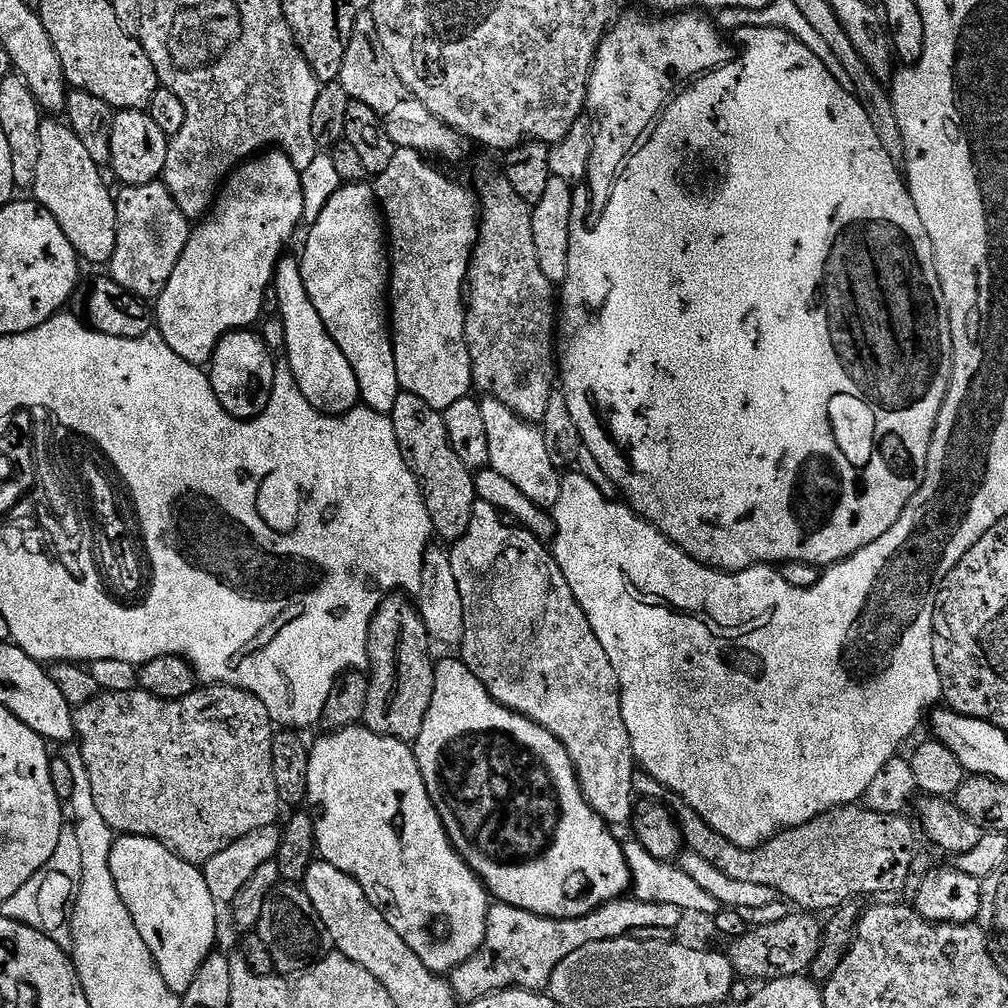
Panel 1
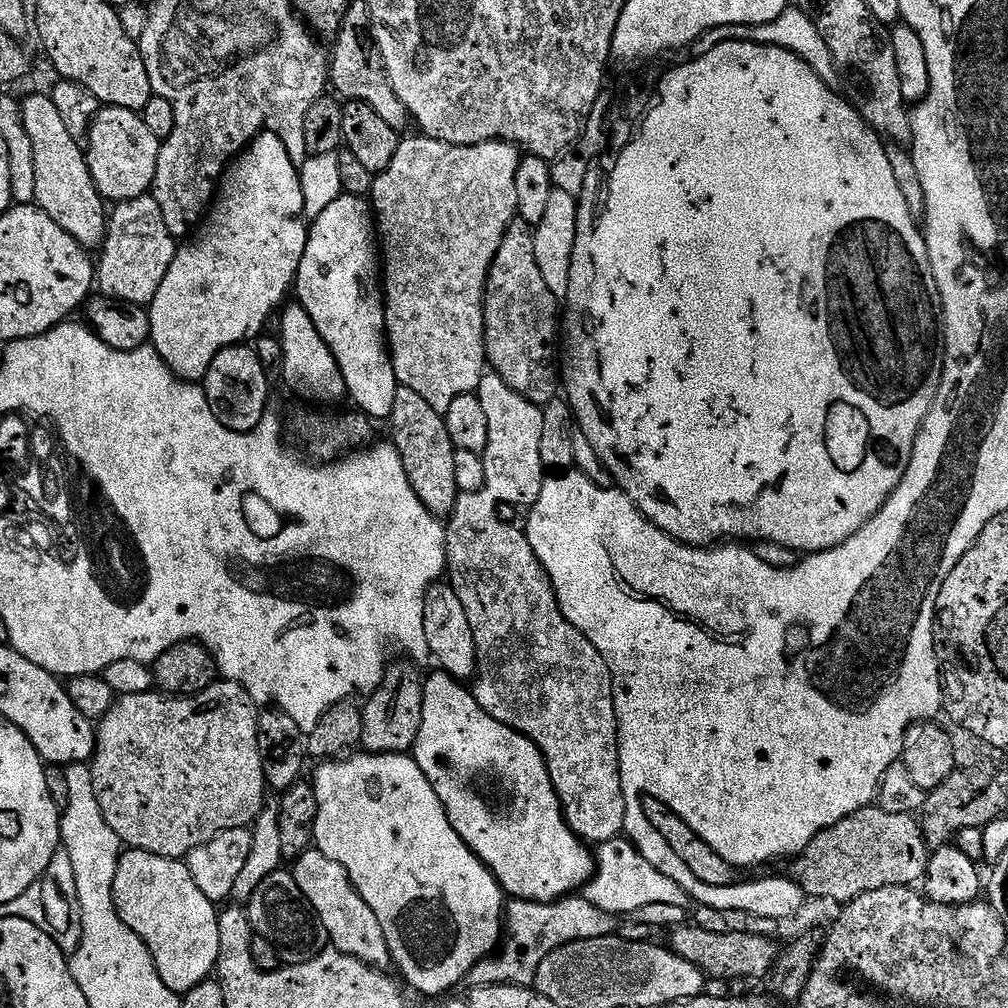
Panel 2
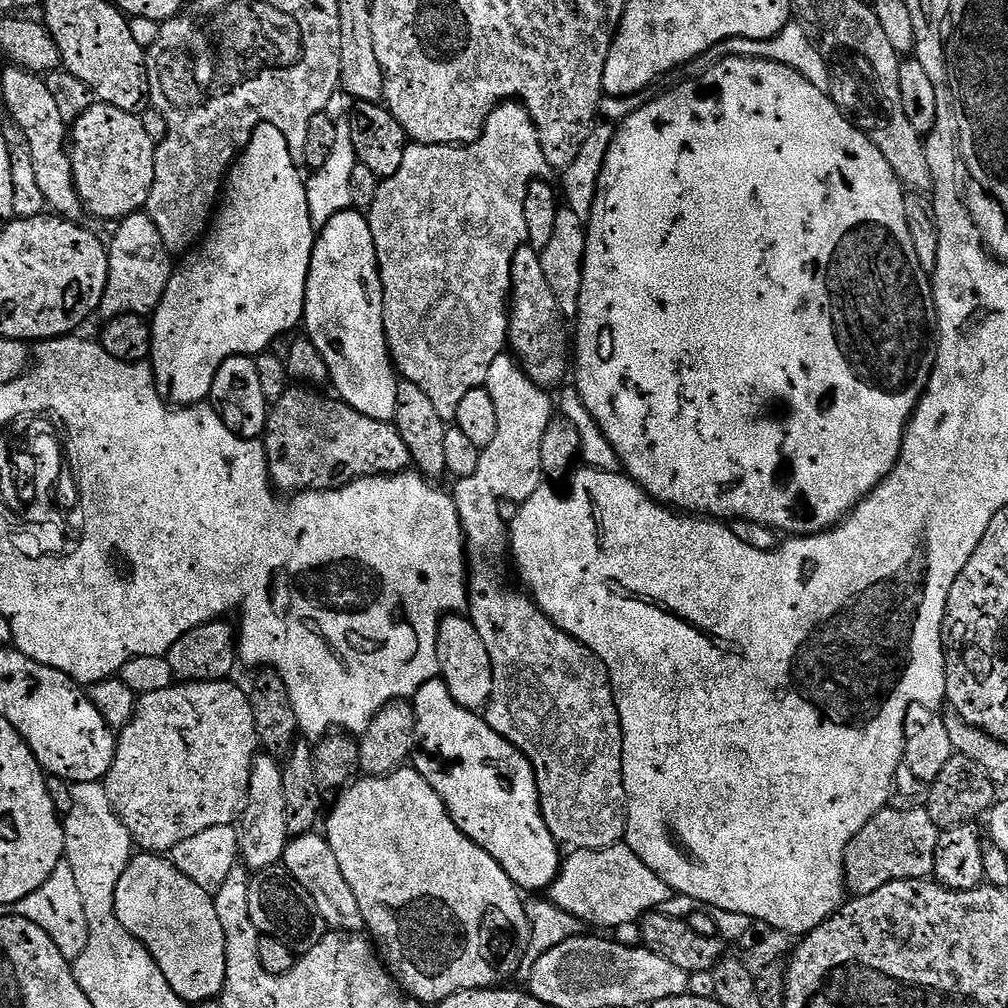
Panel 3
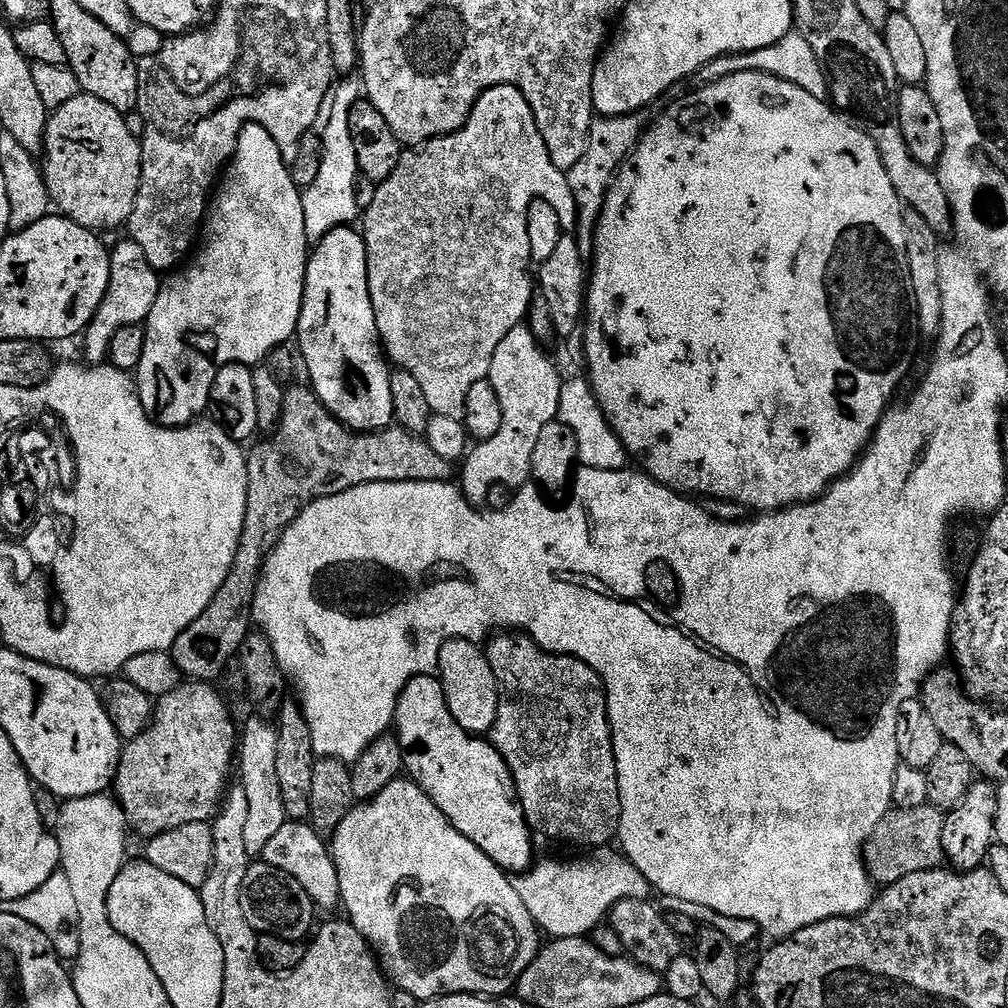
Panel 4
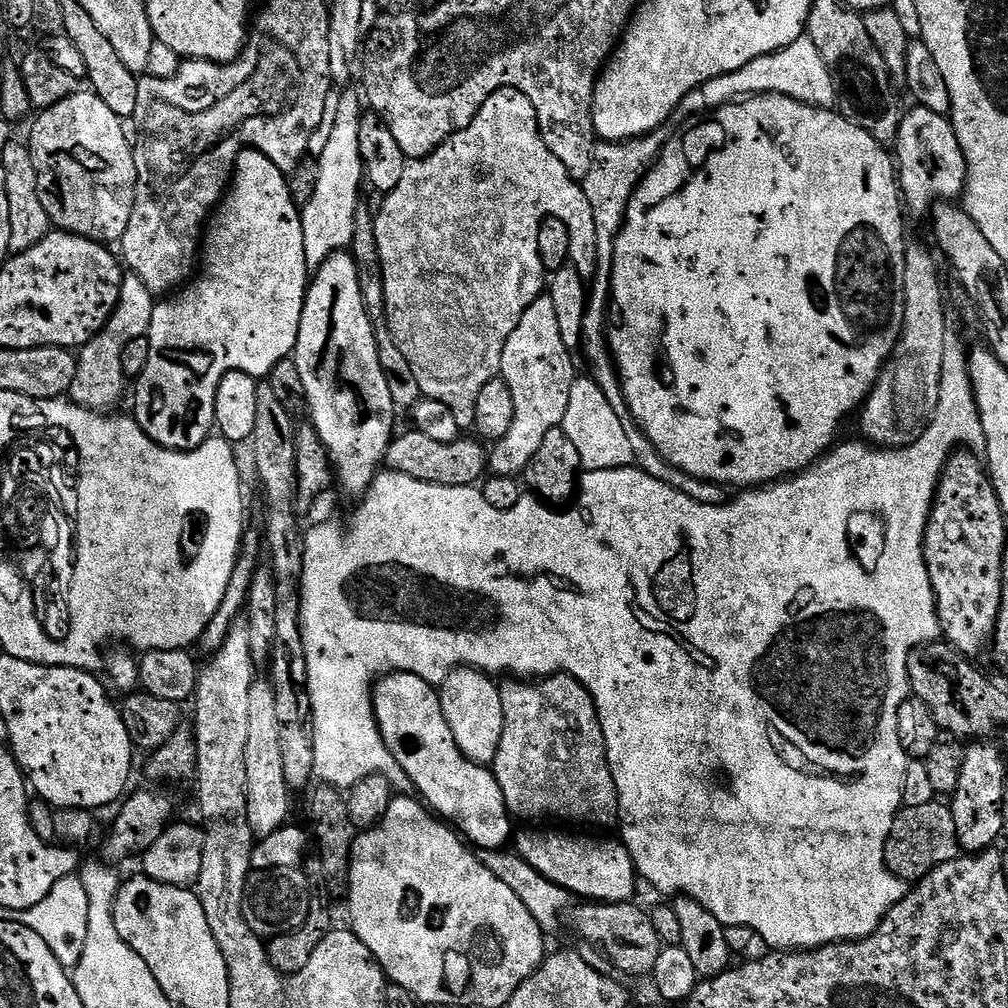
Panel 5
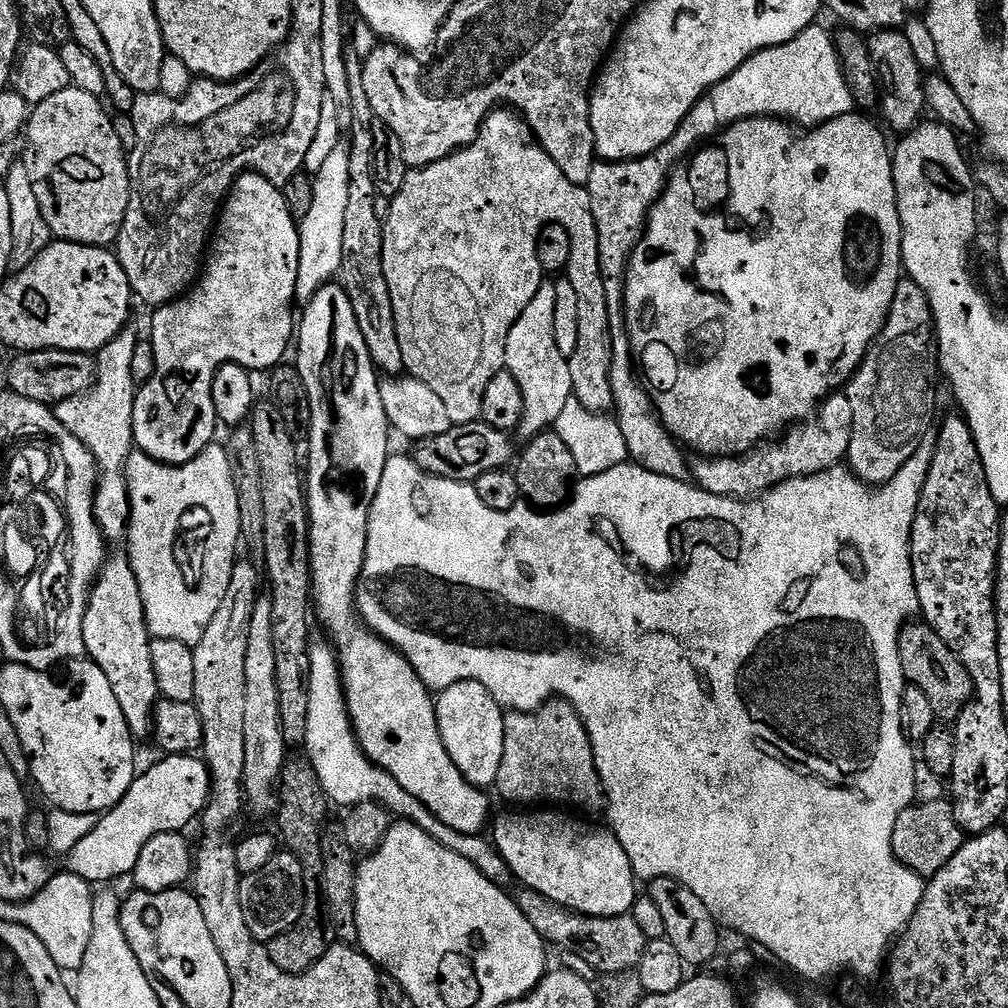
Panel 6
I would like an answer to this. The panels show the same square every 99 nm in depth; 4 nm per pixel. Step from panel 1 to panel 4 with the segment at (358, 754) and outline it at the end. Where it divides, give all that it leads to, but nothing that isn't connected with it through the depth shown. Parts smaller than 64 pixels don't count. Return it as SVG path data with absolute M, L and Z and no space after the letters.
M398 778L394 782L390 782L390 786L386 786L386 790L382 790L371 800L357 803L352 812L346 814L342 826L338 826L332 848L340 879L342 904L345 909L348 907L347 919L368 939L387 979L399 991L414 994L417 1002L435 1000L438 996L460 992L466 992L470 996L503 997L505 994L511 993L520 983L521 974L531 966L542 947L542 941L540 941L542 933L536 927L536 920L530 918L530 910L526 910L522 898L518 898L518 890L514 890L512 881L504 869L498 867L481 848L474 846L474 842L470 842L470 838L466 838L458 831L445 818L442 810L438 810L435 802L411 778Z

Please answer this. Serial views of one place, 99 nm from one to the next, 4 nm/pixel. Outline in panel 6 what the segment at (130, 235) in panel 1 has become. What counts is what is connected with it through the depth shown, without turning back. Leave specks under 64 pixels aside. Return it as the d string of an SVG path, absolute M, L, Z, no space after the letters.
M132 326L125 327L108 345L95 353L96 381L90 390L78 394L74 398L66 398L62 403L55 405L54 411L58 422L74 434L74 438L81 440L96 459L99 469L96 481L96 490L92 501L92 512L96 515L96 525L100 527L105 541L123 541L128 534L128 522L132 518L132 504L128 501L128 479L124 476L124 468L128 465L128 456L134 450L132 438L132 423L134 422L134 402L138 386L134 382L134 350L138 343L136 332Z

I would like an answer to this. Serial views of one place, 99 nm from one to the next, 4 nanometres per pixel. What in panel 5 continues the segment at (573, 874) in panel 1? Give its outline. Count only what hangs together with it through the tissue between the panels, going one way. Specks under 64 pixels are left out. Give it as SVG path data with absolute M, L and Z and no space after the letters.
M390 672L376 681L372 705L390 754L406 770L413 789L437 817L443 818L469 845L500 850L513 839L513 817L491 767L476 764L454 742L442 714L440 693L409 672Z

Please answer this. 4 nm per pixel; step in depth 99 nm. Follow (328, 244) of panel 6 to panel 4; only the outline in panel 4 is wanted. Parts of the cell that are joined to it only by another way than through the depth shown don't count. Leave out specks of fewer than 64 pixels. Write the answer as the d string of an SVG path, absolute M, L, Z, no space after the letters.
M344 78L335 85L330 96L330 107L326 112L328 125L322 131L324 141L324 157L322 158L322 171L314 186L303 189L304 221L309 241L319 242L324 236L353 223L352 219L358 216L356 206L356 181L358 169L356 155L354 154L354 138L350 138L348 119L352 107L362 98L362 84L356 78Z

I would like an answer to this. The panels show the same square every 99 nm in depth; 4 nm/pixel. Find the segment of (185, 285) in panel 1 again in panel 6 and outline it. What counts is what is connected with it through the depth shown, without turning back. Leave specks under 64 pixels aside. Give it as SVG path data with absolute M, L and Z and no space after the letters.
M243 172L236 183L232 186L232 191L228 193L214 225L214 239L210 244L210 255L206 260L206 267L199 277L198 283L183 298L177 298L171 303L161 304L155 309L152 316L152 337L150 343L154 350L154 374L145 384L139 385L136 401L134 402L134 422L132 423L132 438L135 447L141 452L145 452L150 458L154 458L160 464L185 464L190 462L207 444L213 443L217 439L216 428L218 421L214 410L214 398L212 397L212 387L216 371L224 364L241 364L242 367L251 370L253 373L267 373L277 367L284 355L289 355L290 345L294 340L294 316L292 320L292 303L296 300L296 283L300 280L300 230L298 222L290 214L286 206L286 198L283 191L277 185L271 184L262 174L257 172Z

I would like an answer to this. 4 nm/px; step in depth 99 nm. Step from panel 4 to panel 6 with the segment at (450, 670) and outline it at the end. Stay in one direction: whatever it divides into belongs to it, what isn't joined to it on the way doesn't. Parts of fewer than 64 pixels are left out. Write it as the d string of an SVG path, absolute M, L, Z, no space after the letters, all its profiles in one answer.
M477 680L454 682L454 686L443 689L435 697L435 702L438 730L446 754L450 754L454 766L462 770L474 787L491 789L498 778L498 766L502 766L505 709Z

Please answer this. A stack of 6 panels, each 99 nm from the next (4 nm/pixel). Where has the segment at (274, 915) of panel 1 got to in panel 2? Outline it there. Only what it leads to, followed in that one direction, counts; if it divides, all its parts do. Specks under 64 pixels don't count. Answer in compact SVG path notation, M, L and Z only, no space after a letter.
M281 870L270 874L270 878L266 878L266 882L258 886L252 899L247 901L246 911L253 933L271 942L285 965L310 962L321 956L329 947L330 941L326 934L326 926L322 926L322 918L318 918L306 894L298 890L298 882L292 876L291 871Z

